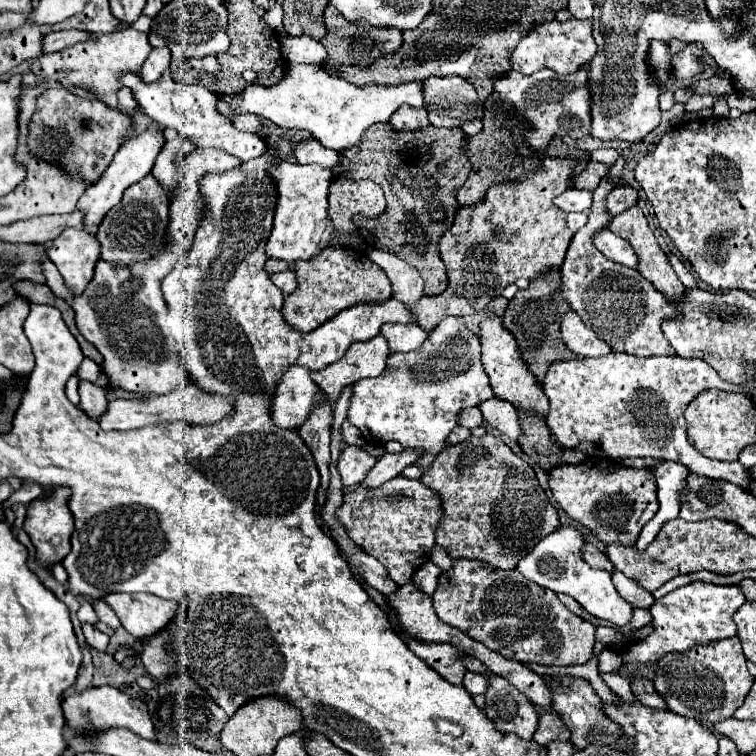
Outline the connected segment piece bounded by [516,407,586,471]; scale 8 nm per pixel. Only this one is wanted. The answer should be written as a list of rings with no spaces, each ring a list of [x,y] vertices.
[[[518,407],[518,417],[520,417],[520,427],[522,435],[518,439],[522,451],[538,463],[544,471],[550,471],[556,465],[566,465],[566,463],[582,463],[586,459],[586,453],[578,449],[566,449],[560,443],[552,441],[552,433],[546,425],[546,419],[542,413],[528,411]]]

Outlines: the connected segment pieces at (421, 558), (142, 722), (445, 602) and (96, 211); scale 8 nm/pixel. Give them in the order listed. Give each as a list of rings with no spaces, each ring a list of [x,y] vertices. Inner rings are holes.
[[[402,475],[378,487],[366,487],[360,483],[352,489],[346,489],[344,503],[336,509],[336,519],[346,529],[346,535],[362,551],[376,557],[398,585],[404,585],[414,571],[430,559],[440,517],[440,495],[422,481],[410,481]]]
[[[102,685],[102,687],[90,687],[80,693],[70,693],[62,701],[62,711],[66,717],[66,723],[72,729],[108,729],[108,725],[120,725],[126,729],[132,729],[136,735],[144,739],[156,739],[154,737],[154,727],[148,717],[148,707],[140,701],[130,697],[118,687]]]
[[[460,559],[448,573],[440,575],[432,601],[436,615],[444,623],[468,633],[472,639],[508,659],[538,665],[582,665],[594,655],[596,627],[568,611],[554,591],[546,591],[528,581],[516,569],[500,571],[484,561]],[[528,603],[532,603],[536,613],[536,627],[530,633],[526,631],[528,619],[524,619],[524,607]]]
[[[148,129],[144,131],[140,137],[134,137],[132,141],[126,141],[118,153],[114,155],[110,167],[102,173],[102,177],[88,185],[88,189],[84,191],[84,195],[80,197],[80,209],[84,209],[84,213],[88,213],[88,221],[84,221],[84,229],[94,233],[94,225],[98,225],[102,221],[102,217],[116,205],[120,203],[120,197],[124,193],[124,189],[128,189],[130,185],[138,183],[140,179],[144,179],[150,171],[152,171],[152,165],[156,161],[156,155],[160,153],[164,145],[164,135],[162,133],[156,133],[156,129]]]

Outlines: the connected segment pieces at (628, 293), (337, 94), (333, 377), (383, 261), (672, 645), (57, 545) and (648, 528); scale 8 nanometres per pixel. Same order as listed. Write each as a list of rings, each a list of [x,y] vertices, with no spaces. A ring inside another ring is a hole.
[[[620,157],[616,165],[610,167],[608,181],[600,181],[594,191],[594,203],[588,213],[588,225],[582,227],[568,247],[564,265],[562,265],[562,297],[568,301],[572,311],[580,315],[584,325],[588,325],[598,337],[602,337],[612,351],[636,355],[636,357],[652,357],[652,355],[674,355],[670,341],[662,333],[662,321],[670,317],[678,317],[674,305],[666,303],[664,297],[652,289],[652,283],[640,277],[636,269],[624,267],[620,263],[610,261],[592,245],[592,235],[604,227],[608,227],[608,217],[604,209],[604,193],[616,185],[626,161]]]
[[[292,65],[286,71],[286,77],[272,85],[260,87],[250,85],[240,97],[218,97],[220,113],[226,117],[256,113],[262,119],[268,119],[284,129],[304,129],[310,131],[320,143],[328,149],[348,149],[360,141],[360,135],[374,123],[384,123],[390,115],[402,107],[422,107],[422,83],[412,81],[404,85],[364,85],[358,87],[340,77],[328,77],[328,73],[318,65]]]
[[[382,335],[368,341],[352,343],[340,361],[328,365],[326,369],[314,371],[312,379],[330,397],[334,409],[342,389],[364,377],[378,377],[386,367],[388,355],[388,341]]]
[[[370,249],[368,251],[368,257],[388,275],[388,279],[392,281],[392,291],[394,291],[394,297],[398,301],[404,301],[404,303],[416,303],[424,293],[424,281],[420,277],[420,273],[406,265],[406,261],[398,259],[396,255],[392,253],[386,253],[386,251],[380,251],[380,249]]]
[[[690,583],[686,587],[680,587],[666,597],[654,601],[650,607],[650,613],[654,617],[654,631],[638,641],[632,643],[628,651],[624,651],[624,659],[630,663],[644,663],[644,661],[658,661],[670,651],[684,651],[692,645],[710,643],[718,639],[726,639],[736,635],[736,625],[732,621],[732,615],[746,603],[744,593],[740,593],[740,587],[720,587],[712,583]]]
[[[58,487],[48,497],[38,497],[28,503],[28,515],[24,521],[24,529],[30,535],[36,547],[36,557],[44,567],[50,567],[52,563],[62,561],[70,551],[70,535],[74,531],[74,519],[68,507],[68,499],[70,499],[70,489]]]
[[[660,461],[654,467],[648,467],[648,471],[654,475],[656,481],[656,493],[658,493],[658,503],[660,509],[656,513],[656,517],[652,521],[648,521],[648,525],[644,525],[638,541],[636,541],[636,549],[644,551],[648,547],[648,543],[654,541],[654,537],[658,535],[660,527],[678,517],[678,505],[680,505],[680,493],[684,491],[684,477],[688,475],[688,469],[684,465],[676,465],[674,461]]]

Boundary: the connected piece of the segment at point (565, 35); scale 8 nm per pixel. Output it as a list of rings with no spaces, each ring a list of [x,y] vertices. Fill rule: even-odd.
[[[568,19],[564,23],[560,21],[544,21],[536,25],[512,51],[510,63],[514,71],[520,73],[536,73],[542,67],[552,69],[554,73],[566,75],[566,73],[576,73],[582,65],[586,65],[594,53],[598,51],[598,45],[594,43],[592,37],[592,21],[578,21],[578,19]]]

